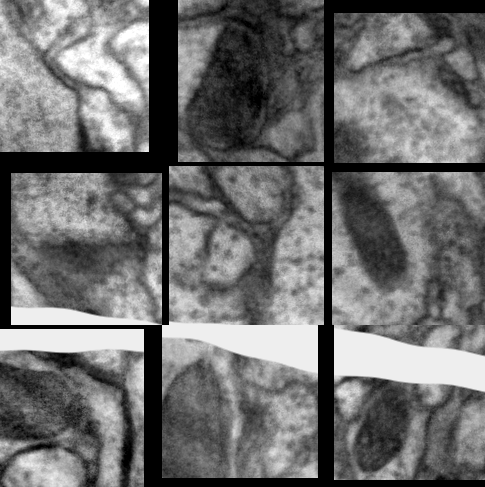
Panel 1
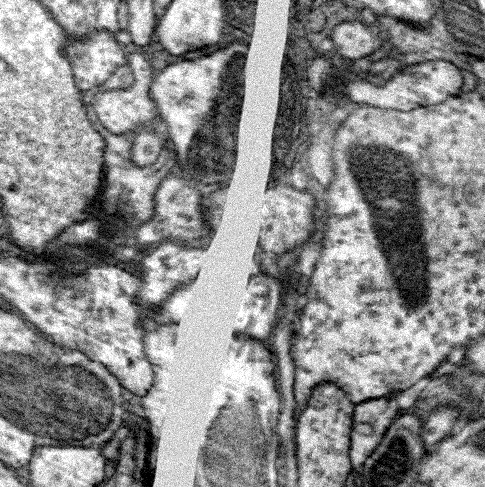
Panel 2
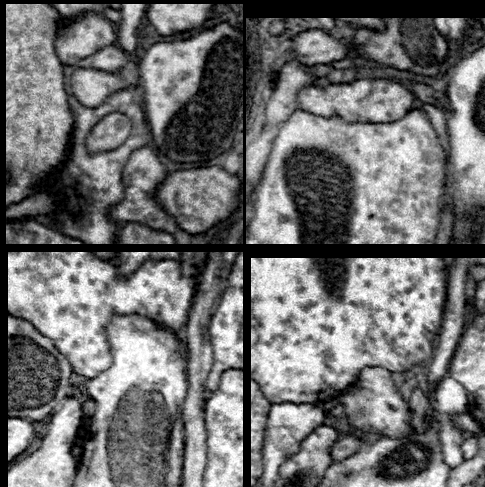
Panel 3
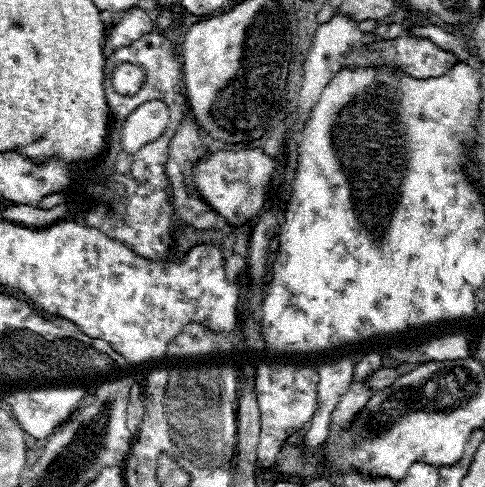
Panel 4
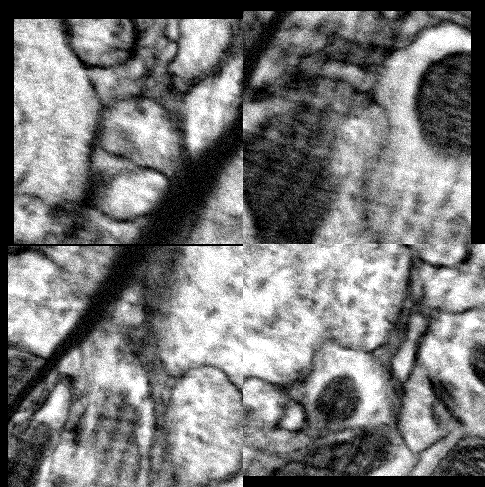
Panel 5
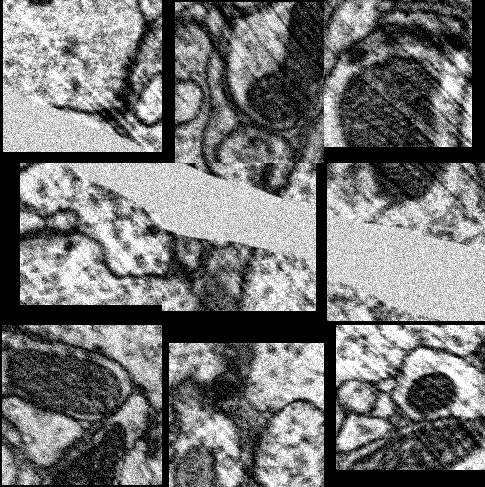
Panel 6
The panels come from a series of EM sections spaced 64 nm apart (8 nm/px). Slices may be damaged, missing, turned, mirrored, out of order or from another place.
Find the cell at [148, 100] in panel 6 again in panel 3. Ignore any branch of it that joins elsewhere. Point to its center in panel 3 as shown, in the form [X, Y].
[114, 128]

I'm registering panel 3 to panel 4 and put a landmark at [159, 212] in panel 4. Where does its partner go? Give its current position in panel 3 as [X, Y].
[112, 217]

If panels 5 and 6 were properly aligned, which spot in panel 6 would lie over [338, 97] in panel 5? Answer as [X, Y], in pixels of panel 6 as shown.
[432, 45]

